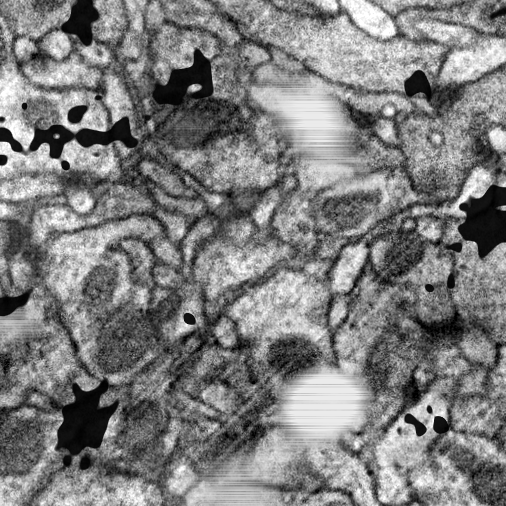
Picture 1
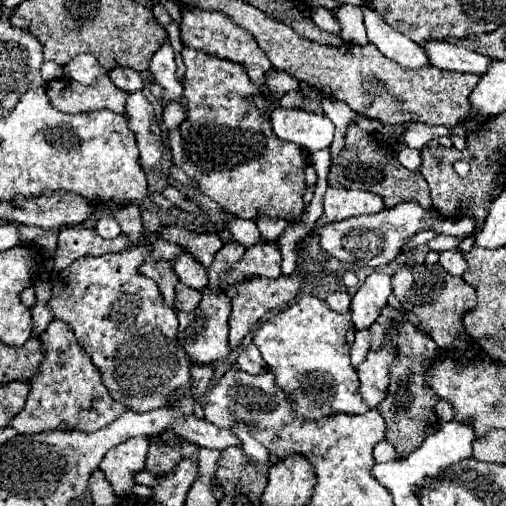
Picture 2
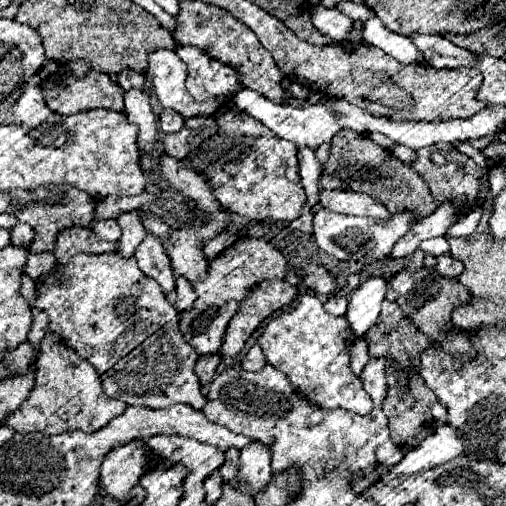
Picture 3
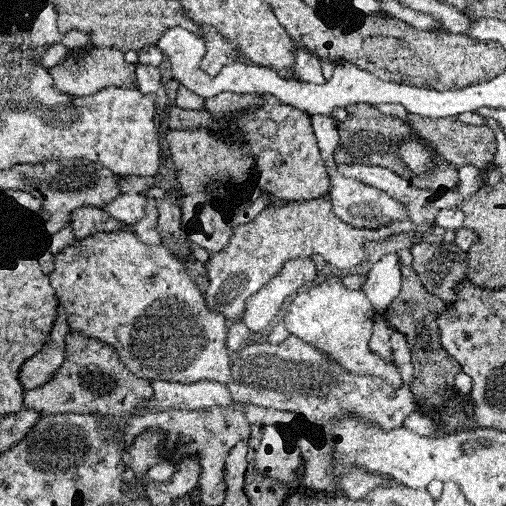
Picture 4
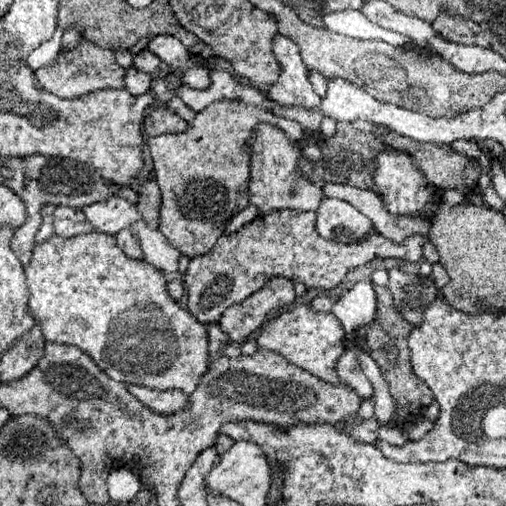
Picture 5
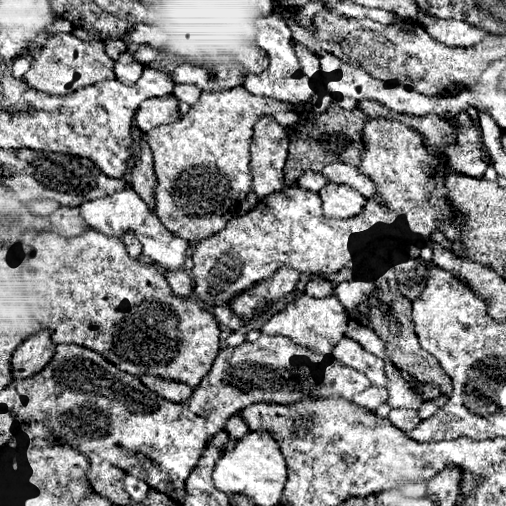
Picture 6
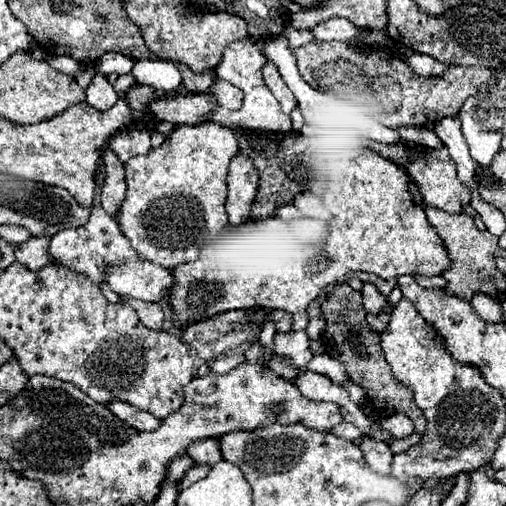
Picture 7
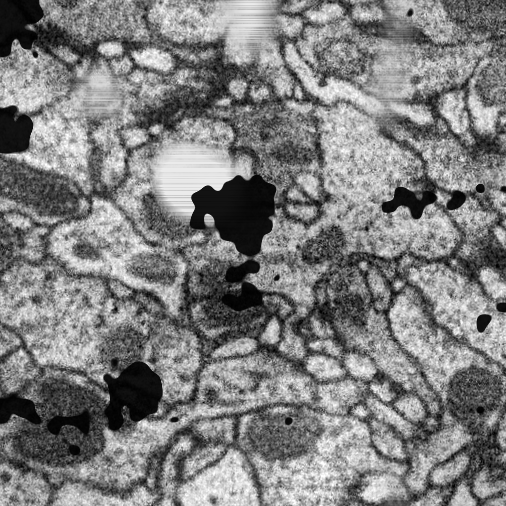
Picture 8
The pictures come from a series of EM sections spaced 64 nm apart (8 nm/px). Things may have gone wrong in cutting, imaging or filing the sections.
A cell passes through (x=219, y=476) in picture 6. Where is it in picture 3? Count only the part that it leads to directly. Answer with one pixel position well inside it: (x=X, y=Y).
(x=255, y=473)

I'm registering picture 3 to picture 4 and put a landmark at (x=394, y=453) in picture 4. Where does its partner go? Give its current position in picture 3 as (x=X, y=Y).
(x=367, y=482)

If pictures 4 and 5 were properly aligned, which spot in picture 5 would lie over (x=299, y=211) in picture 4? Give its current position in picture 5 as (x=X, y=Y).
(x=281, y=227)

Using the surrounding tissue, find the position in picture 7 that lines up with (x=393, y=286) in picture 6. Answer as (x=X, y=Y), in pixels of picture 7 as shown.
(x=364, y=319)

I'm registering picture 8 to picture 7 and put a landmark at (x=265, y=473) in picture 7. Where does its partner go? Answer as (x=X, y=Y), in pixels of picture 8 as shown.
(x=275, y=457)

